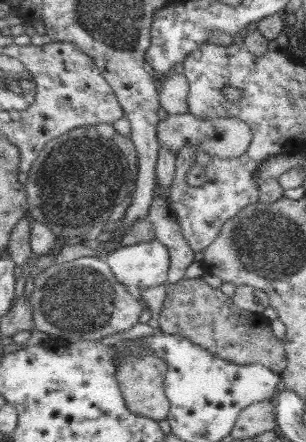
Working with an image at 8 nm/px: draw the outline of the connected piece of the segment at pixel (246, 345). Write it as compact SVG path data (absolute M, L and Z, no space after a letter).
M200 277L168 284L159 312L159 328L166 334L183 336L230 364L260 364L278 374L287 368L284 343L274 336L263 313L238 308L220 289L211 288Z

